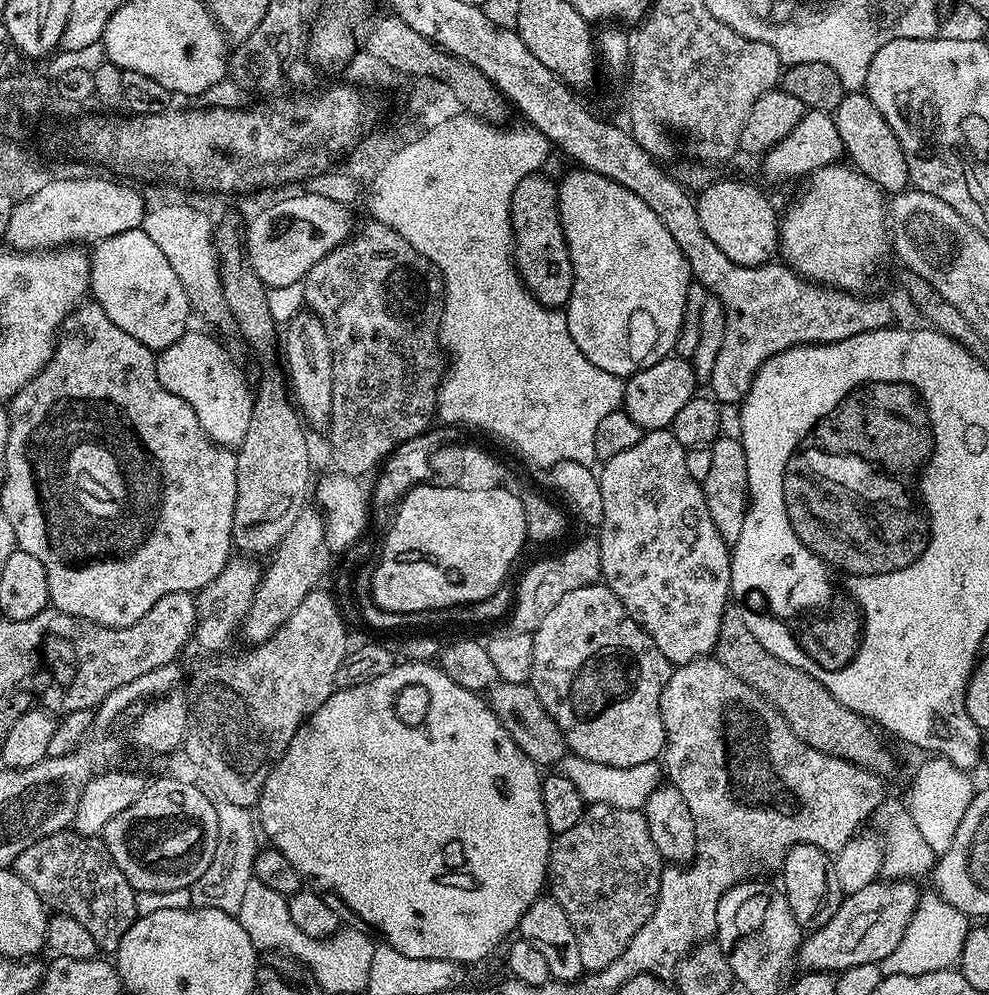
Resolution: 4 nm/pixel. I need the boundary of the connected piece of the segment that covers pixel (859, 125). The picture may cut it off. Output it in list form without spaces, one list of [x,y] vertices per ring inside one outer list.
[[[852,90],[845,94],[842,102],[838,102],[834,119],[838,134],[842,134],[842,146],[851,167],[866,174],[866,178],[870,178],[870,182],[874,182],[885,194],[905,191],[911,185],[910,166],[906,166],[902,142],[898,142],[894,130],[890,130],[890,122],[882,118],[882,110],[870,102],[867,92]]]

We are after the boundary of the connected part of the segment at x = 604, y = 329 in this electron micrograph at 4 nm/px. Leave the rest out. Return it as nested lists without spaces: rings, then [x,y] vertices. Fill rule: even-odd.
[[[583,166],[577,167],[575,170],[577,172],[566,173],[564,181],[561,179],[558,184],[560,221],[562,222],[562,230],[566,234],[572,269],[574,270],[574,286],[566,305],[570,338],[574,338],[574,346],[578,346],[578,350],[582,350],[582,354],[586,354],[586,358],[590,358],[590,362],[594,362],[594,366],[598,366],[598,370],[606,370],[606,374],[627,378],[640,368],[654,366],[654,362],[666,358],[675,349],[678,330],[682,326],[682,318],[686,310],[686,294],[694,283],[692,271],[682,254],[682,250],[678,250],[678,242],[674,242],[670,230],[666,230],[666,226],[662,226],[662,218],[658,218],[658,214],[654,214],[654,210],[650,210],[650,206],[646,206],[646,202],[642,202],[642,198],[638,198],[638,194],[626,190],[626,186],[622,186],[602,174],[589,172]]]

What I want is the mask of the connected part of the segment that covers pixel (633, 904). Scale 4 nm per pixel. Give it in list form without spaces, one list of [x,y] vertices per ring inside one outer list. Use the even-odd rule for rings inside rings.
[[[590,804],[585,807],[582,818],[578,818],[571,830],[555,833],[548,855],[546,884],[558,906],[566,910],[566,918],[577,925],[574,938],[578,938],[578,954],[582,954],[585,973],[597,972],[610,966],[610,962],[614,962],[614,958],[618,958],[618,954],[630,946],[634,934],[646,926],[650,914],[654,914],[656,909],[660,879],[665,867],[665,861],[661,859],[658,848],[650,838],[644,813],[640,810],[631,812],[609,804]]]

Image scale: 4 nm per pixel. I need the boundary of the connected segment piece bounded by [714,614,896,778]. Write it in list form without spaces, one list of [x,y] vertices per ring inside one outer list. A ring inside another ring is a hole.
[[[739,614],[725,615],[722,622],[722,630],[718,634],[714,658],[734,678],[746,682],[762,698],[766,698],[786,718],[790,730],[805,744],[819,752],[825,752],[827,756],[837,756],[843,760],[849,760],[851,764],[866,769],[881,778],[895,770],[896,764],[888,753],[888,748],[879,740],[877,729],[863,716],[859,716],[854,710],[842,706],[818,678],[810,678],[798,666],[790,666],[790,662],[782,662],[782,658],[774,658],[754,634],[750,634],[750,626],[742,622]]]

